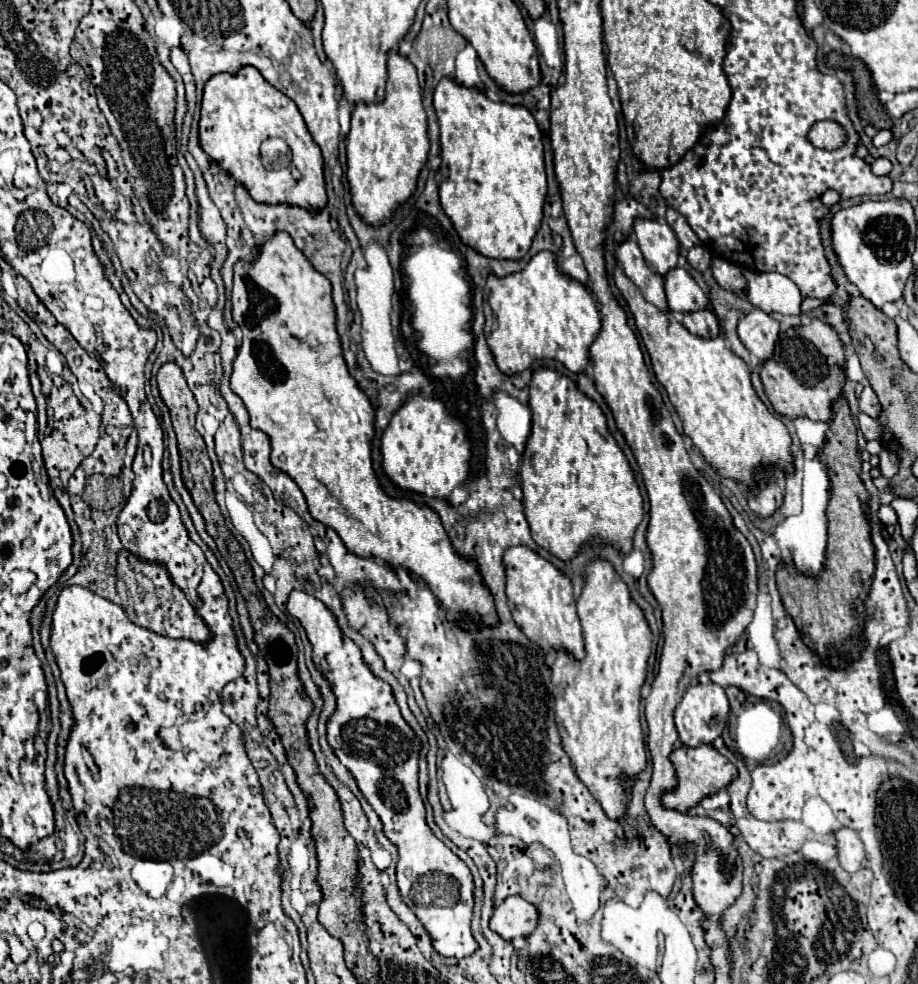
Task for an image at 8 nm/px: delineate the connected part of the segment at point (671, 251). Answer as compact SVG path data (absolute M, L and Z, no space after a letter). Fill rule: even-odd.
M636 218L632 226L638 246L648 262L648 266L658 272L666 274L678 262L678 238L668 224L660 224L658 220L644 220Z

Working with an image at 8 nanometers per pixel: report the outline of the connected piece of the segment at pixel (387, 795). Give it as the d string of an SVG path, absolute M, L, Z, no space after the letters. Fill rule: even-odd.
M292 590L286 610L304 626L312 644L312 660L336 696L336 710L328 718L326 740L378 814L386 838L396 844L396 884L402 900L422 922L438 954L470 956L478 948L470 932L474 884L468 866L426 824L426 810L418 792L418 736L404 722L390 686L372 676L360 648L342 636L334 616L320 600L302 590Z

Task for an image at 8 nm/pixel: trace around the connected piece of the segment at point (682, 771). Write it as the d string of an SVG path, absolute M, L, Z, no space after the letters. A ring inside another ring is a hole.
M702 744L698 748L680 746L672 752L670 760L678 776L678 786L674 792L666 792L662 796L662 804L678 812L688 812L692 806L700 804L702 798L716 794L718 790L726 788L736 778L736 766L728 758L724 758L714 746L708 746L708 744Z

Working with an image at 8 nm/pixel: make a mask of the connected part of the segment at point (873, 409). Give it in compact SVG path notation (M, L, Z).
M864 384L864 390L862 390L862 396L860 396L860 410L866 412L868 416L872 418L878 418L880 414L880 404L878 404L878 396L876 392L872 390L870 384Z

